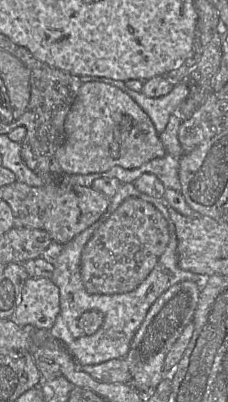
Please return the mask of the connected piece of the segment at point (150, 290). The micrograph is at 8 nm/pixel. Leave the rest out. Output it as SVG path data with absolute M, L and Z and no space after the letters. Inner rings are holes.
M108 216L103 221L98 220L89 228L84 230L82 233L77 235L72 240L64 243L53 243L47 250L47 255L42 257L48 257L52 261L54 265L54 273L52 275L52 280L58 286L60 291L60 312L56 318L56 321L53 327L49 330L53 337L59 340L69 351L69 353L73 356L75 361L80 365L94 365L99 364L111 359L122 359L125 358L126 354L129 351L130 343L135 335L136 331L140 327L143 322L148 310L152 306L152 304L157 300L157 298L164 293L169 287L172 285L186 281L192 280L197 282L202 282L203 280L209 276L200 276L192 271L185 270L179 267L178 265L178 254L177 254L177 245L178 240L175 232L175 226L172 220L167 220L168 222L168 230L169 230L169 242L163 252L163 254L159 257L157 264L149 273L149 275L132 291L127 293L120 294L92 294L89 293L85 285L83 283L80 271L80 259L82 251L87 244L87 242L91 239L91 237L95 234L95 232L110 218ZM89 310L98 310L104 314L104 322L101 327L92 335L86 335L85 332L79 327L78 321L80 316Z

